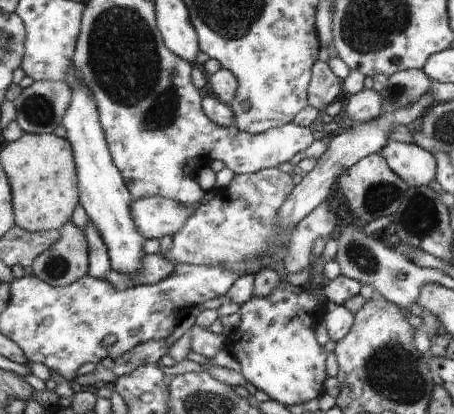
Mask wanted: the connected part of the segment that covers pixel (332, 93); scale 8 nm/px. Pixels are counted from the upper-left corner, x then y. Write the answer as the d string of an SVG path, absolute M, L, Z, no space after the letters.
M318 60L311 70L307 103L316 109L328 106L338 98L341 87L341 79L334 75L328 63Z

